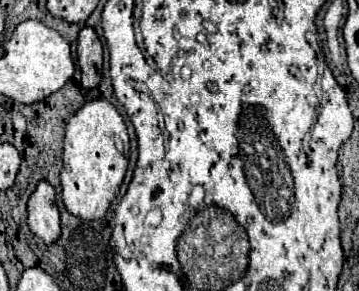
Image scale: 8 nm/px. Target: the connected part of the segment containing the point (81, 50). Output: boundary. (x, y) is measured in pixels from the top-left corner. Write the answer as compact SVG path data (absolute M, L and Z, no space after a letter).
M84 27L78 35L78 65L82 71L82 87L98 87L102 79L102 43L92 27Z

